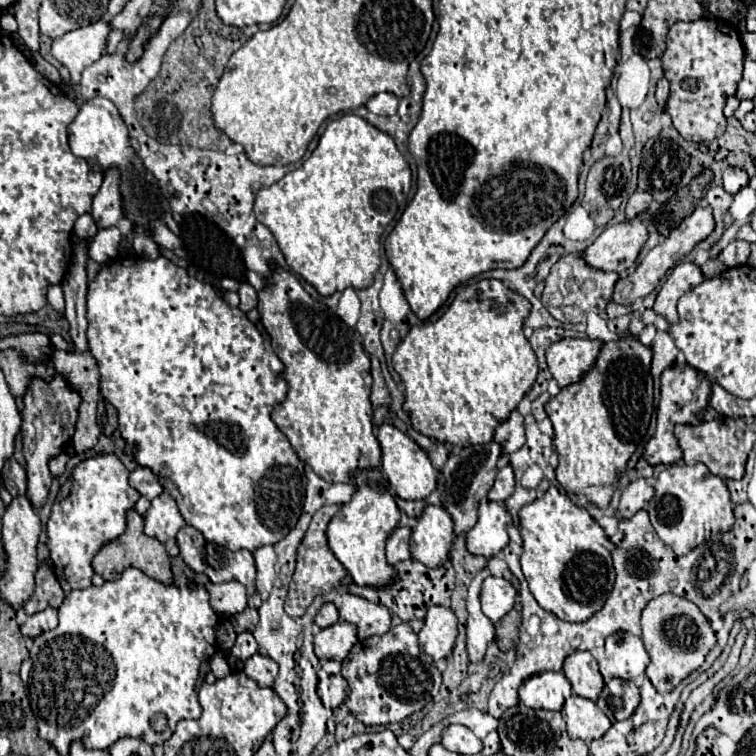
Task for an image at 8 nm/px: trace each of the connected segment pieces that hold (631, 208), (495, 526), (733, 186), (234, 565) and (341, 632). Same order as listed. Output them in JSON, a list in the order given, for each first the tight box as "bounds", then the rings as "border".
[{"bounds":[626,191,652,219],"border":[[[636,191],[630,199],[628,199],[628,205],[626,205],[626,217],[628,219],[634,219],[640,211],[644,211],[652,201],[652,195],[646,193],[646,191]]]},{"bounds":[466,503,512,559],"border":[[[480,503],[478,523],[466,535],[468,551],[488,559],[498,555],[510,543],[508,527],[512,527],[512,519],[508,517],[508,511],[502,503]]]},{"bounds":[722,167,750,193],"border":[[[728,167],[722,175],[722,187],[728,191],[728,193],[736,193],[740,191],[742,187],[746,187],[750,181],[748,173],[740,167]]]},{"bounds":[176,525,256,595],"border":[[[186,525],[178,531],[176,535],[178,539],[178,547],[180,547],[180,557],[184,559],[184,563],[196,571],[206,575],[212,583],[226,583],[226,581],[240,581],[246,585],[248,595],[252,595],[256,591],[254,587],[254,577],[256,577],[256,567],[254,567],[254,557],[250,551],[240,549],[240,551],[230,551],[226,547],[220,547],[216,543],[208,543],[194,527]]]},{"bounds":[314,619,358,661],"border":[[[340,619],[338,623],[320,629],[314,637],[314,651],[318,659],[342,661],[358,641],[358,627]]]}]

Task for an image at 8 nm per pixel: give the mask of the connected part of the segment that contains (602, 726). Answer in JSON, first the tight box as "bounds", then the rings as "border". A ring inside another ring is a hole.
{"bounds":[562,695,610,739],"border":[[[570,695],[562,707],[562,717],[572,739],[598,739],[610,729],[610,719],[596,707],[594,701]]]}

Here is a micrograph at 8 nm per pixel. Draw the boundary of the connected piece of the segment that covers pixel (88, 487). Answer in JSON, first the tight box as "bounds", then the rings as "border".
{"bounds":[46,455,140,593],"border":[[[98,455],[82,461],[62,483],[52,507],[52,517],[48,521],[46,547],[50,549],[54,573],[64,593],[92,585],[94,571],[90,563],[94,555],[106,541],[112,541],[124,533],[124,513],[134,507],[138,497],[140,495],[128,485],[128,469],[116,455]]]}

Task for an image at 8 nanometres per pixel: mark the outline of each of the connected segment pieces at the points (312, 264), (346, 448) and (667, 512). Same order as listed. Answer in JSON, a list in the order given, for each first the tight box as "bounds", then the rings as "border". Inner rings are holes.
[{"bounds":[254,113,410,295],"border":[[[344,113],[342,117],[338,117],[338,119],[334,119],[334,121],[330,121],[328,123],[328,127],[326,127],[326,131],[322,133],[322,137],[320,137],[320,143],[318,143],[318,147],[314,149],[314,153],[304,161],[304,165],[302,167],[298,167],[298,169],[294,169],[294,171],[290,171],[286,177],[282,177],[280,181],[276,181],[274,185],[270,185],[270,187],[264,187],[264,189],[260,189],[258,191],[258,195],[256,195],[256,201],[254,201],[254,213],[256,213],[256,219],[260,221],[260,223],[264,223],[270,231],[272,231],[272,235],[276,237],[276,241],[278,241],[278,247],[282,249],[282,253],[284,253],[284,259],[286,259],[286,263],[288,263],[288,267],[294,271],[294,273],[298,273],[302,279],[306,279],[320,295],[332,295],[332,293],[336,293],[336,291],[344,291],[346,287],[354,287],[354,289],[364,289],[364,287],[368,287],[368,285],[372,285],[372,281],[374,281],[374,273],[378,271],[378,267],[380,267],[380,239],[382,239],[382,233],[384,233],[384,229],[392,223],[392,219],[396,217],[396,213],[398,213],[398,208],[401,204],[407,204],[407,202],[399,203],[396,201],[396,197],[406,197],[408,195],[408,189],[410,189],[410,167],[408,167],[408,163],[406,163],[406,159],[402,157],[402,153],[398,151],[398,147],[396,147],[396,143],[394,143],[394,139],[390,137],[390,135],[386,135],[384,131],[380,131],[380,129],[376,129],[374,125],[370,125],[366,119],[362,119],[362,117],[358,117],[358,115],[354,115],[354,113]]]},{"bounds":[258,265,380,483],"border":[[[270,265],[272,267],[272,273],[270,273],[270,279],[266,279],[266,285],[262,291],[258,291],[258,313],[260,313],[260,321],[264,325],[264,329],[268,331],[270,335],[270,341],[272,341],[272,349],[274,353],[278,355],[278,359],[284,363],[284,371],[282,371],[282,379],[288,383],[288,395],[282,403],[274,405],[272,409],[272,421],[278,425],[278,429],[288,437],[288,441],[292,443],[294,451],[298,453],[298,457],[302,461],[306,461],[314,473],[318,477],[322,477],[324,481],[328,483],[350,483],[352,479],[352,471],[354,469],[368,469],[368,467],[378,467],[380,465],[380,445],[378,445],[378,439],[374,437],[374,431],[372,431],[372,403],[370,403],[370,385],[372,385],[372,377],[370,377],[370,359],[368,355],[364,353],[362,349],[362,343],[358,343],[356,339],[356,331],[352,327],[348,327],[346,323],[342,323],[338,319],[338,315],[334,311],[330,311],[324,303],[320,301],[314,301],[300,285],[300,281],[290,275],[288,271],[284,271],[282,267],[278,265]]]},{"bounds":[648,461,734,555],"border":[[[678,461],[666,467],[654,483],[654,499],[648,503],[648,515],[658,537],[676,551],[676,555],[686,555],[696,545],[706,541],[716,531],[728,531],[734,525],[732,501],[724,479],[706,477],[706,467],[702,463],[686,465]]]}]

